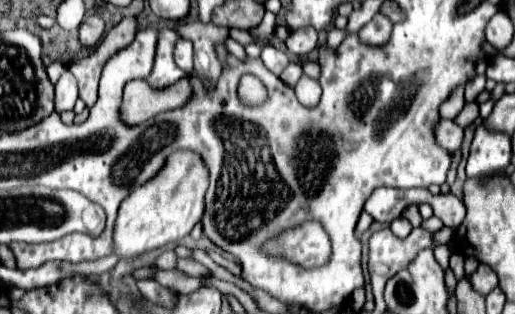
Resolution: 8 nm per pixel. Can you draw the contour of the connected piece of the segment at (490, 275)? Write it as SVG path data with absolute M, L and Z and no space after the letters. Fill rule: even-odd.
M480 265L472 275L468 275L468 281L470 281L472 289L480 295L488 295L498 285L496 273L488 265Z

